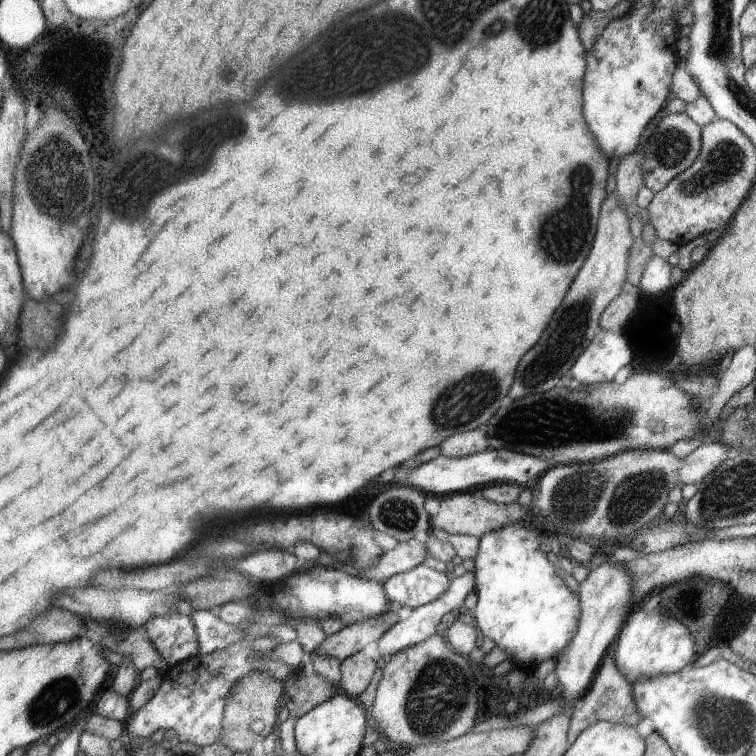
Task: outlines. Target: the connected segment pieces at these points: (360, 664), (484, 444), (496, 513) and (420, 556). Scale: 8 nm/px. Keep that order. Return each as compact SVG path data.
M362 651L345 658L341 662L341 681L339 682L342 690L345 690L346 694L359 697L372 682L376 668L374 660Z
M474 429L465 433L458 433L447 438L438 446L445 457L465 457L472 453L479 453L489 448L485 431Z
M460 491L440 498L439 511L436 515L430 516L429 523L431 524L431 530L442 528L450 535L472 535L480 538L491 530L498 530L515 522L528 523L523 520L527 517L526 512L529 509L523 508L518 502L502 504L485 499L482 495L478 495L477 492Z
M414 538L405 543L398 543L395 549L384 553L379 562L364 573L357 571L354 567L344 566L342 570L349 575L382 581L384 578L389 579L395 574L405 573L418 565L422 565L422 562L428 557L430 556L425 542L420 542Z

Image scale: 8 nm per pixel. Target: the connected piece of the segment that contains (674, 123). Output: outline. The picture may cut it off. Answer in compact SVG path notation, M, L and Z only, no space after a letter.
M685 112L664 114L658 128L646 142L646 152L641 158L644 182L655 193L666 188L674 178L696 162L702 152L702 127Z

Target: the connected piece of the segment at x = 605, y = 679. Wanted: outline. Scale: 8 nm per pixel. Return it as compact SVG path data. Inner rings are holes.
M617 640L608 647L604 654L601 665L594 675L590 688L580 698L578 707L574 708L570 719L570 730L567 732L571 744L578 738L578 735L589 726L600 721L608 721L621 725L642 725L643 718L633 699L633 688L631 682L618 670L614 662L614 655L617 650Z

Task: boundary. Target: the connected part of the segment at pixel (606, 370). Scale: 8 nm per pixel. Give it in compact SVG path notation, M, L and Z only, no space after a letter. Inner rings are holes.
M602 329L572 365L571 376L576 385L610 382L614 381L616 372L630 362L632 352L628 348L628 342L618 333Z

